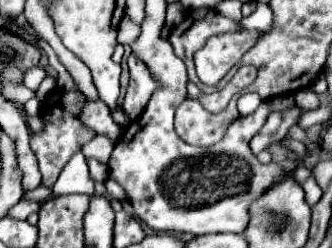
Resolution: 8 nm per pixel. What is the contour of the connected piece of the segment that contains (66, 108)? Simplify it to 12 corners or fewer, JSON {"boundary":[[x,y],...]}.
{"boundary":[[57,90],[31,134],[43,184],[53,186],[93,138],[79,120],[83,96]]}

